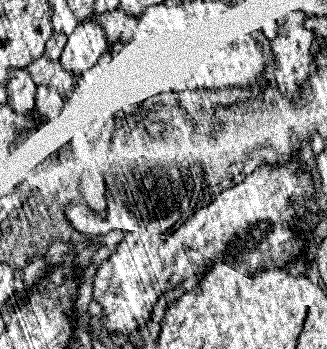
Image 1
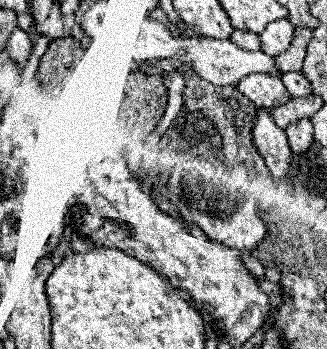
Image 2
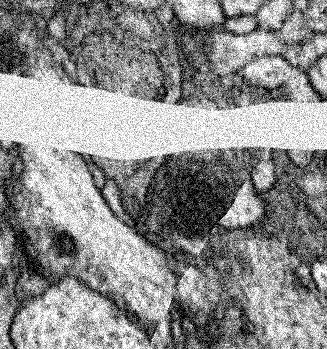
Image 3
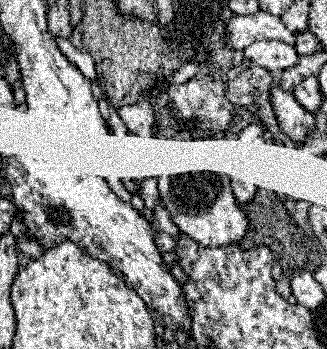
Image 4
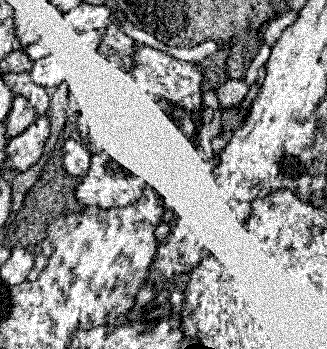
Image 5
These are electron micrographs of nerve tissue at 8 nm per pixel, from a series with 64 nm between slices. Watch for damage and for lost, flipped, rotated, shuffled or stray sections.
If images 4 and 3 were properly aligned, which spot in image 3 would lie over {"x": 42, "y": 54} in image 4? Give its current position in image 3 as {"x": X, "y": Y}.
{"x": 43, "y": 64}

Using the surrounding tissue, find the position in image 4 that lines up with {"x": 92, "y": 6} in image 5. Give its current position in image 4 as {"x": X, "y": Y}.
{"x": 255, "y": 16}

